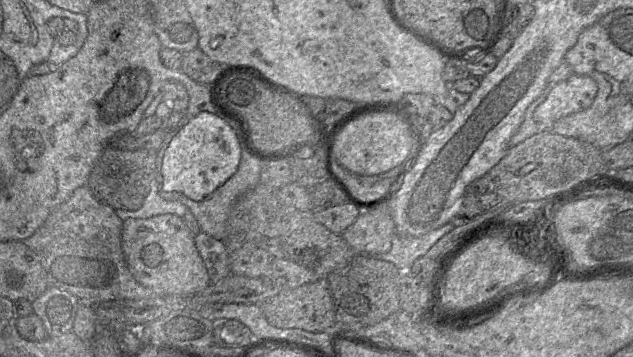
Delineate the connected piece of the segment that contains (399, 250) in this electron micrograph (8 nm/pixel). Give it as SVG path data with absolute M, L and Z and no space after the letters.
M447 222L437 229L417 237L398 235L396 232L392 247L388 252L369 256L376 256L382 260L391 262L401 271L406 271L415 260L425 256L426 253L444 235L452 231L454 227L451 222Z

